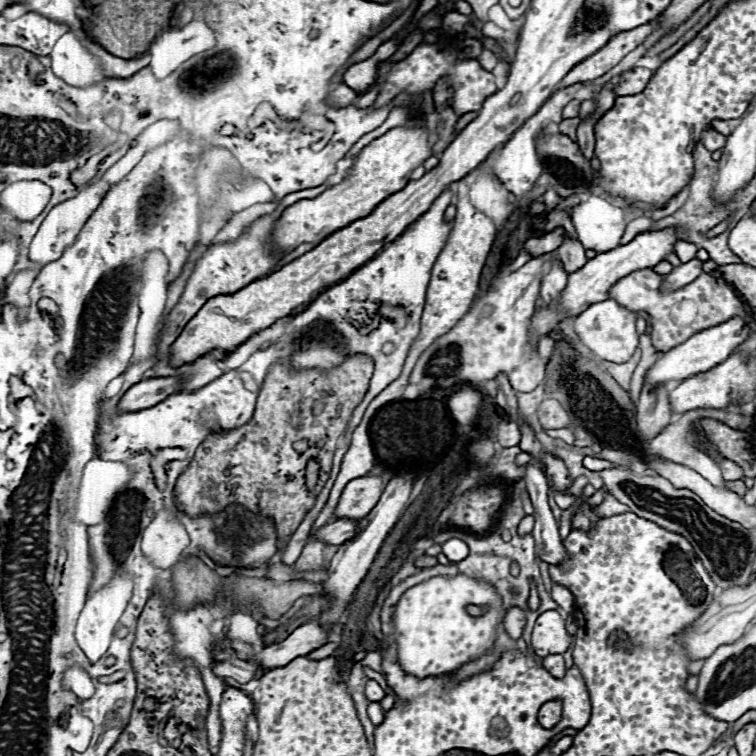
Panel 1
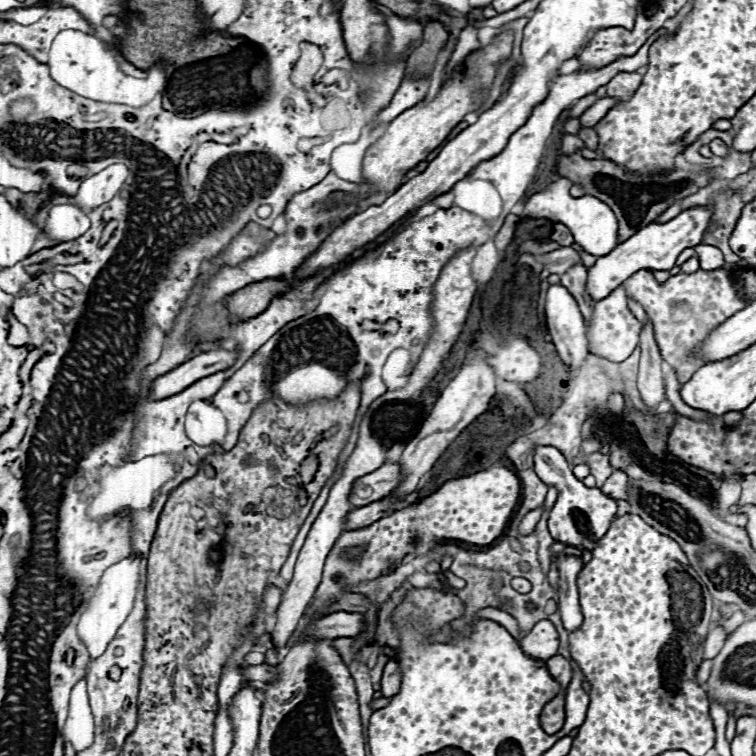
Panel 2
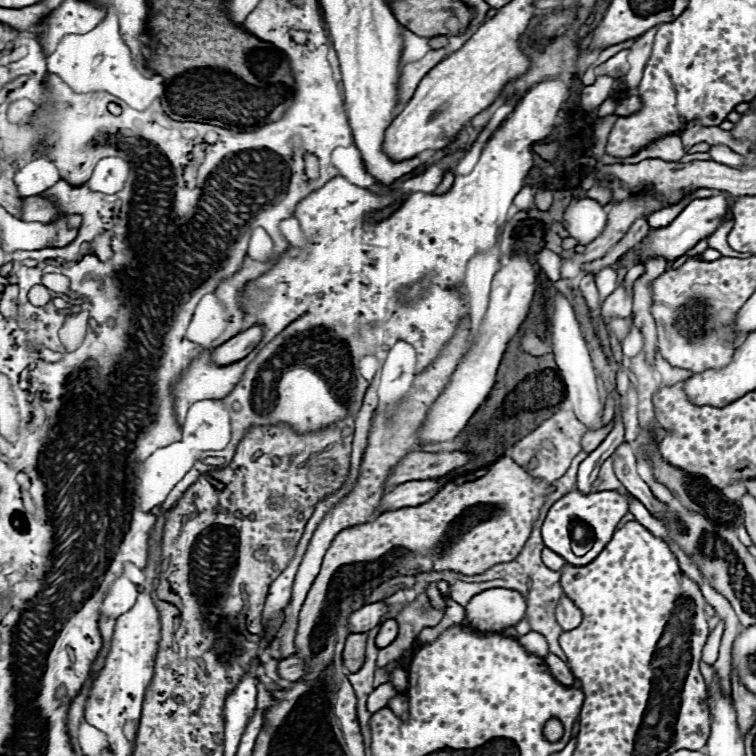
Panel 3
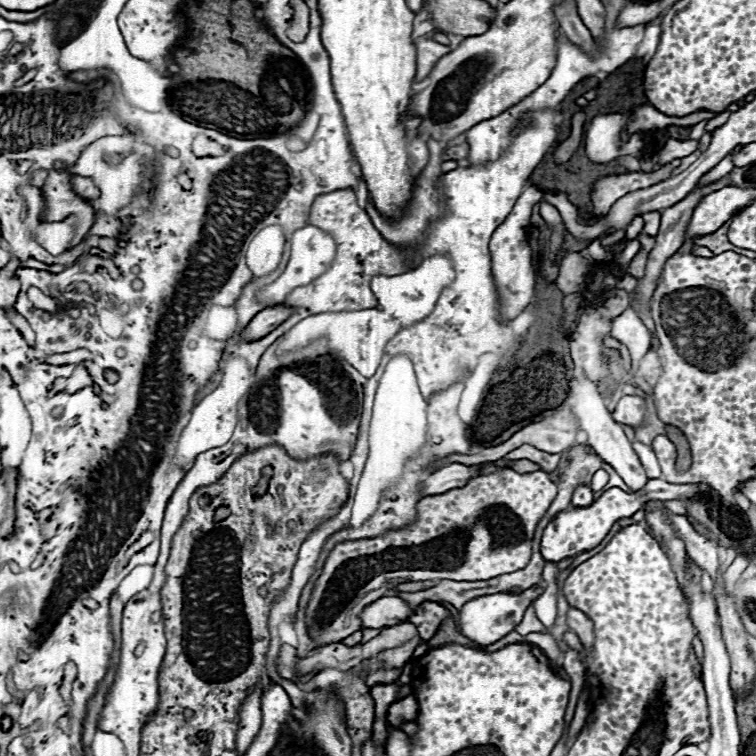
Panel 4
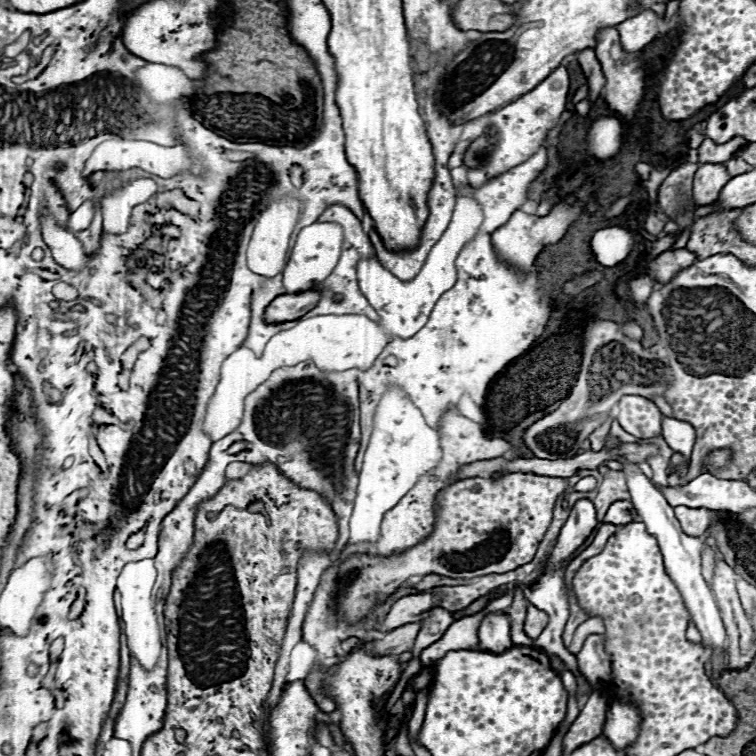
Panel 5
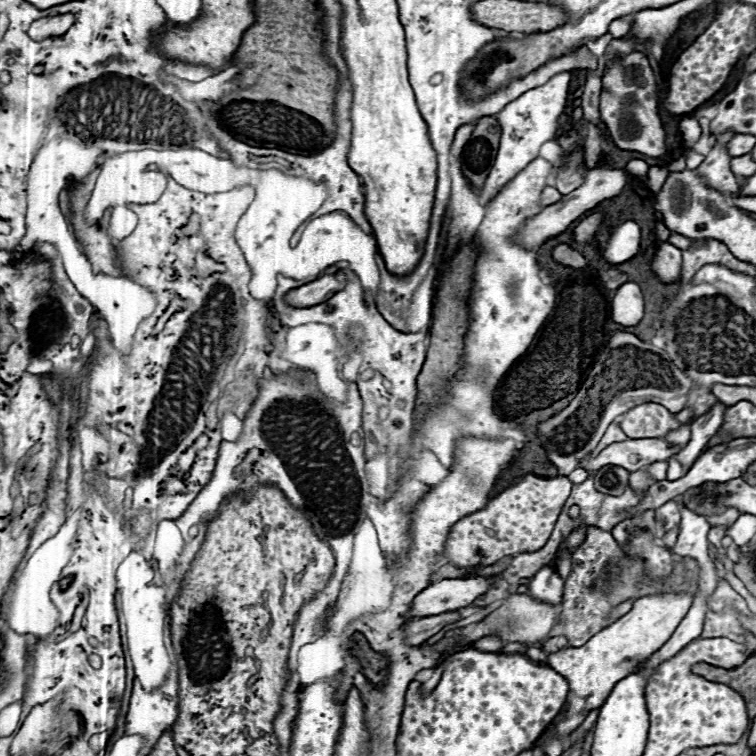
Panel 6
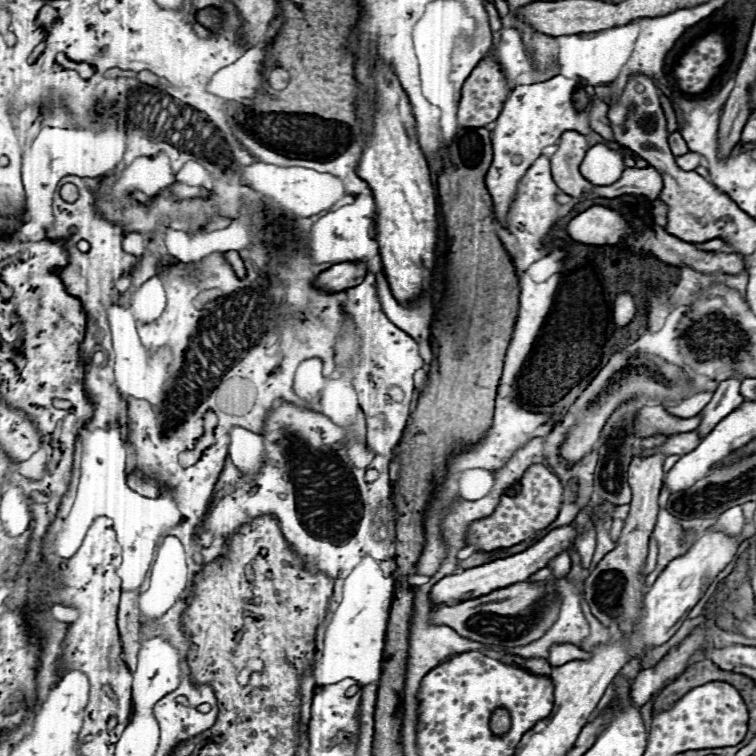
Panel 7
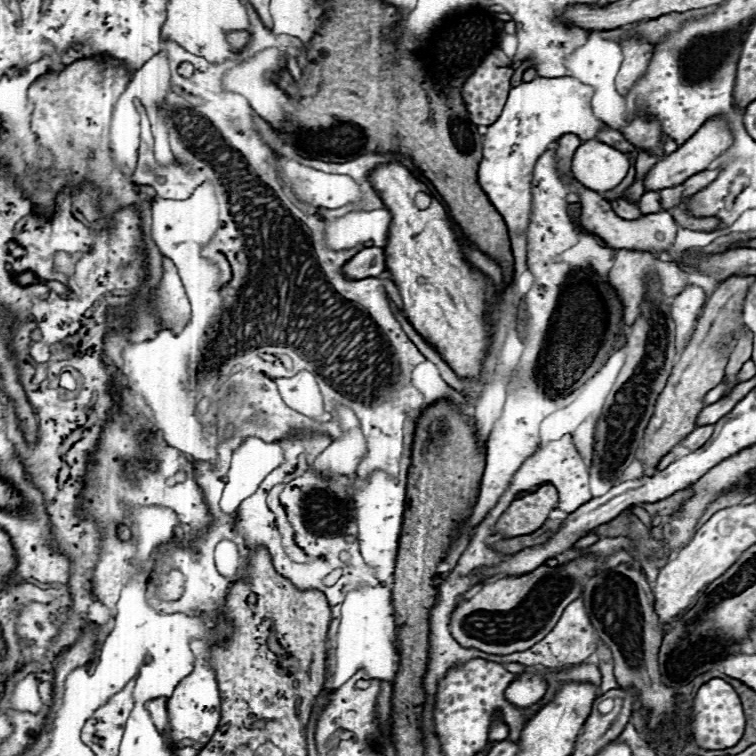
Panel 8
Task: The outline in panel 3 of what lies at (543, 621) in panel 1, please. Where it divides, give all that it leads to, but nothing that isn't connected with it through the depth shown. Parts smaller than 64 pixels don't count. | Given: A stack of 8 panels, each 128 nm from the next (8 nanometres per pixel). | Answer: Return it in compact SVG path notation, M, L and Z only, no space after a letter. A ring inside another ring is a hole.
M528 632L528 634L520 636L518 642L520 642L530 654L540 656L540 658L546 658L548 652L550 652L550 650L548 650L548 642L546 642L546 638L544 638L540 632Z

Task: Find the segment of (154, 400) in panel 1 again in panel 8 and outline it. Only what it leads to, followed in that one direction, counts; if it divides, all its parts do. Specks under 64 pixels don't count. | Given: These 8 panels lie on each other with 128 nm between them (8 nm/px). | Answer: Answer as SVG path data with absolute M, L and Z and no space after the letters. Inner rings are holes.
M370 246L360 250L354 258L350 258L344 266L342 266L342 274L346 278L370 278L370 276L378 276L380 272L386 270L384 264L384 250Z

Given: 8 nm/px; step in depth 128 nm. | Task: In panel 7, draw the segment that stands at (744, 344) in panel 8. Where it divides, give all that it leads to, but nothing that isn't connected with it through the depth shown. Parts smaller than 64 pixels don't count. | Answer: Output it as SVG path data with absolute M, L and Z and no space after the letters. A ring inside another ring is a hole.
M730 378L720 382L712 400L702 410L702 422L696 428L698 434L706 436L710 430L714 430L718 422L722 422L722 418L726 418L726 414L730 414L730 410L736 410L742 402L744 398L740 396L740 380Z

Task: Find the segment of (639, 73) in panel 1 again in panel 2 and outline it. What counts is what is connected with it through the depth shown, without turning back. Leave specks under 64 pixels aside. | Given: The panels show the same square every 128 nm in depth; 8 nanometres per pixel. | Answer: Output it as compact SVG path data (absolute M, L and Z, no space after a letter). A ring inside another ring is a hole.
M622 72L622 74L616 74L606 84L606 90L608 90L610 98L628 100L638 90L640 84L642 84L642 74L638 74L638 72Z

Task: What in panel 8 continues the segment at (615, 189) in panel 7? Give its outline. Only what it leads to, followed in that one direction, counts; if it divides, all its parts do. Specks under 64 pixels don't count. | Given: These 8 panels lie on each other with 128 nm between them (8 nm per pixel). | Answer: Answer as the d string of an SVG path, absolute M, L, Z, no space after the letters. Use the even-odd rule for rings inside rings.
M722 118L708 120L686 144L682 144L676 152L672 152L670 156L658 160L650 168L650 172L644 178L644 188L652 190L652 192L658 192L658 190L662 190L666 186L678 186L678 184L682 184L686 178L690 178L690 174L698 174L698 172L706 170L706 166L714 158L718 158L730 144L732 144L732 138L730 138L730 130L728 130L726 122Z

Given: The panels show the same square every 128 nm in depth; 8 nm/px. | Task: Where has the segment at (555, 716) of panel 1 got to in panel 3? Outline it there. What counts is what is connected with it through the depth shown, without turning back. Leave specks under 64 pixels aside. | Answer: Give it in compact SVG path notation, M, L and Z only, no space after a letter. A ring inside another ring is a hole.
M548 654L548 656L544 658L544 662L548 664L552 676L554 676L558 682L568 684L568 686L574 684L574 674L572 674L572 670L568 668L568 664L566 664L564 660L560 660L560 658L554 656L554 654ZM550 718L544 726L544 736L550 740L550 742L558 742L562 738L562 732L564 732L564 726L558 718Z

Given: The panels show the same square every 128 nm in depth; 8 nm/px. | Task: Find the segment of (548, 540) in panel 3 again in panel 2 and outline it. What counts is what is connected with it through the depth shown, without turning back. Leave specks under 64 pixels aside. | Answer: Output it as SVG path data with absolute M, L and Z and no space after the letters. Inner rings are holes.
M534 446L534 468L542 482L558 490L558 500L548 518L550 534L568 546L592 550L594 544L610 528L616 514L616 502L604 496L598 488L586 488L580 480L576 480L572 474L572 466L566 462L564 454L554 446Z

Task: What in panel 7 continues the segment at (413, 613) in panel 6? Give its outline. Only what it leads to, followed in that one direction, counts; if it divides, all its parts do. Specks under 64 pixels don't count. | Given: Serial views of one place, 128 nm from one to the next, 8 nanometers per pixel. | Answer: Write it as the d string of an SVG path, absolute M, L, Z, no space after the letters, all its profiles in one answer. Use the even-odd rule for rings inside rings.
M576 524L562 526L562 528L552 530L538 544L534 544L532 548L528 548L528 550L524 550L520 554L514 554L514 556L508 556L508 558L500 558L500 560L488 562L488 564L482 564L482 566L476 566L476 568L468 568L464 572L450 574L450 576L438 580L432 586L430 602L434 602L434 606L448 606L448 604L454 604L454 602L464 602L466 598L478 598L478 594L490 594L490 590L498 590L498 586L510 586L510 582L524 582L534 572L544 568L548 564L548 560L554 558L558 552L562 552L564 548L570 548L574 544L576 536L578 536Z

